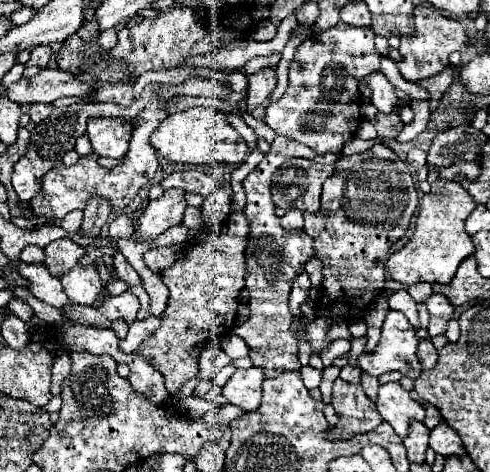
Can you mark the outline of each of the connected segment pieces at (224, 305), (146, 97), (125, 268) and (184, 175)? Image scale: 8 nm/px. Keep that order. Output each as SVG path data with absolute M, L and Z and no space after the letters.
M235 210L227 222L214 225L211 233L215 234L215 240L203 240L189 246L183 260L161 272L161 280L169 288L169 302L159 318L161 326L157 332L143 340L135 350L135 354L143 354L153 366L159 368L171 396L175 396L181 386L199 372L197 358L191 356L191 350L199 342L203 344L231 332L237 316L239 292L245 288L245 246L251 234L245 212Z
M197 76L197 78L185 80L179 86L150 83L144 88L141 98L133 106L129 106L129 108L121 108L121 106L115 104L101 104L101 102L95 102L95 104L73 104L73 106L65 106L65 108L53 108L51 114L49 114L49 118L45 118L41 124L35 126L35 130L31 132L31 142L29 142L29 148L27 148L25 156L21 156L15 162L15 166L13 166L13 188L15 188L17 196L19 196L19 200L21 202L29 202L39 192L39 188L41 188L41 176L45 172L49 172L55 164L59 164L63 160L65 152L73 150L75 140L85 134L87 118L135 118L149 104L153 96L158 95L168 100L178 94L185 96L213 96L219 86L225 88L225 90L229 90L225 84L219 84L219 82L213 82L209 78Z
M117 252L117 254L113 256L113 268L117 270L119 278L121 278L123 282L129 284L129 288L133 288L133 286L141 286L141 278L139 278L139 274L133 270L133 266L125 260L125 256L123 256L121 252Z
M185 170L185 172L173 172L171 176L167 176L165 180L161 180L161 186L163 188L179 188L183 192L195 192L195 194L207 198L219 184L207 172Z

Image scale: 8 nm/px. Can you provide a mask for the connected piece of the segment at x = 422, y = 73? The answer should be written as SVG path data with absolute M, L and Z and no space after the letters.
M417 6L413 16L415 16L415 34L401 36L399 52L403 54L403 60L397 62L397 66L401 70L401 76L409 76L417 80L417 78L429 78L439 74L445 68L443 62L449 62L447 56L455 50L465 50L469 38L457 20L439 16L435 8Z

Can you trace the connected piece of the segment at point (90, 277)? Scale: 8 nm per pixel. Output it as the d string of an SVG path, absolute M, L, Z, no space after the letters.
M73 266L73 270L61 276L61 284L75 304L93 304L101 292L101 278L95 266Z

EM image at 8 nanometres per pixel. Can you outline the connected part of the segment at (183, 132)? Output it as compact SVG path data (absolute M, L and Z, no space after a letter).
M197 106L187 108L183 112L175 112L167 116L157 132L153 134L151 144L157 148L157 152L169 160L169 162L183 162L183 164L239 164L243 156L247 154L249 146L247 142L235 132L233 126L229 126L225 114L221 110Z

